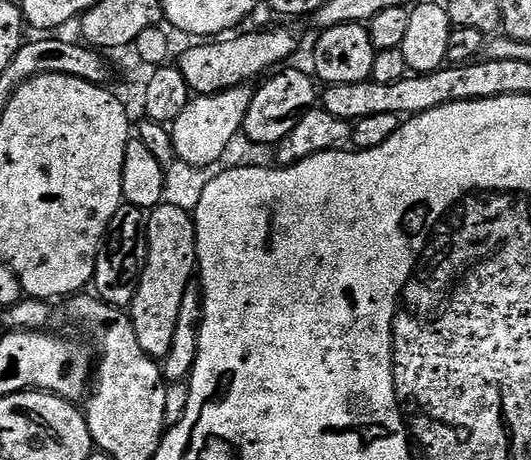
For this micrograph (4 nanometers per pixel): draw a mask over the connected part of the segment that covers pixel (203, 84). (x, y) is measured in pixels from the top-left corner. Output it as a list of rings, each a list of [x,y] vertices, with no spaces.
[[[277,27],[274,31],[253,31],[250,35],[236,35],[221,37],[216,41],[201,41],[198,47],[189,47],[182,53],[179,66],[194,96],[218,94],[232,87],[252,84],[252,79],[260,80],[278,65],[289,61],[284,59],[291,58],[297,51],[297,35],[285,27]]]

